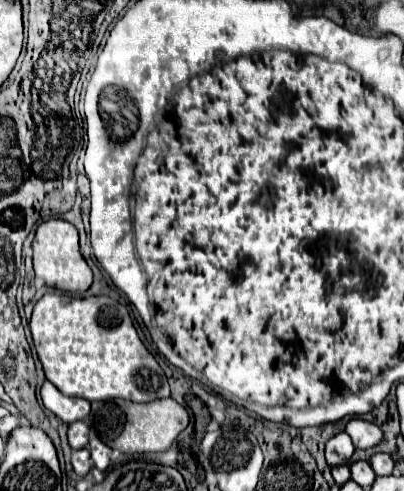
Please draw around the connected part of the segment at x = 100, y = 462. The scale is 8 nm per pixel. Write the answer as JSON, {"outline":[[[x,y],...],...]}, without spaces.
{"outline":[[[91,438],[89,440],[89,450],[91,450],[91,458],[95,462],[95,466],[103,472],[109,466],[109,458],[111,458],[111,448],[107,444],[103,444],[99,438]]]}

